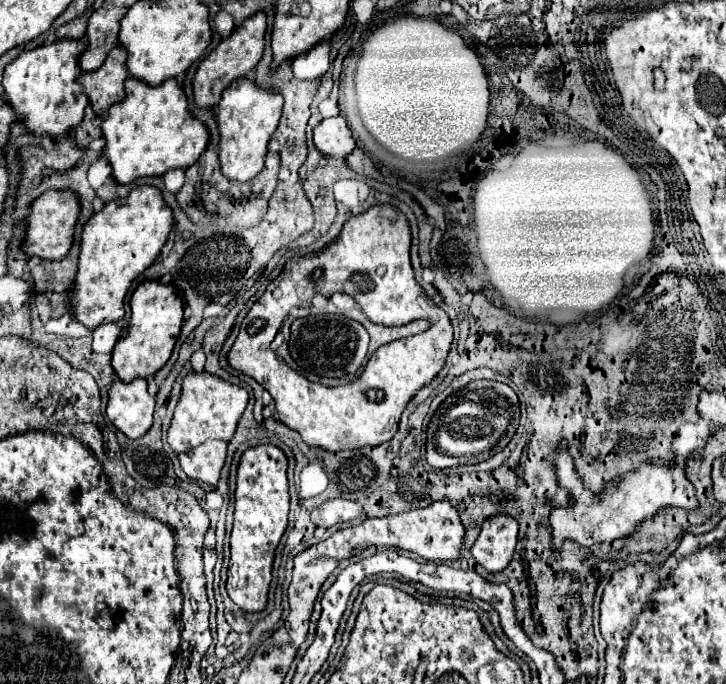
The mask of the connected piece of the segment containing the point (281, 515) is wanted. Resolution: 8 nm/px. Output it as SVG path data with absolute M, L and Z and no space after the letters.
M264 444L248 448L238 466L236 512L230 536L230 566L226 590L234 604L244 612L262 612L268 604L268 590L272 582L274 554L280 538L288 526L288 480L286 456L280 448Z

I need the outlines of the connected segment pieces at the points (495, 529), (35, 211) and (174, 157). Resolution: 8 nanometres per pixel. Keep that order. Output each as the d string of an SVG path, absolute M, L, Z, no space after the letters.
M498 512L482 524L482 532L472 548L472 556L488 572L500 572L510 564L516 542L518 542L518 520L504 512Z
M48 190L32 202L32 212L26 230L24 252L28 256L40 256L42 260L62 260L74 242L74 226L78 222L82 204L76 192L72 190Z
M130 76L126 80L126 98L112 104L102 134L106 138L104 156L114 168L112 176L118 184L130 184L140 176L160 176L170 168L186 170L200 158L210 140L206 124L192 116L184 86L176 78L150 86Z

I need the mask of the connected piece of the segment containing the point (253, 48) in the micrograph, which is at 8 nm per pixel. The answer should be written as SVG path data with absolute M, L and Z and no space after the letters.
M258 10L254 16L246 18L240 26L236 26L232 34L226 36L210 52L210 56L200 62L198 72L194 76L194 102L198 106L216 106L228 84L240 76L246 76L260 62L264 52L264 34L266 34L266 12Z

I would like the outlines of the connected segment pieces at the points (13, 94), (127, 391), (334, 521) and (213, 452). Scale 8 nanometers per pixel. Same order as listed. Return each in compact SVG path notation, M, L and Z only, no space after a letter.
M56 40L52 44L44 44L32 50L24 50L20 52L20 56L16 60L12 60L6 70L4 70L4 80L2 86L10 98L10 106L14 112L18 112L20 116L24 116L24 122L28 126L30 132L34 134L42 134L42 132L50 132L52 136L58 136L62 132L68 132L70 128L78 126L82 116L84 116L84 108L88 106L88 98L84 94L82 84L78 82L80 76L80 54L86 52L86 42L84 40Z
M136 378L128 384L122 380L112 382L108 390L106 416L120 432L132 440L144 436L152 426L152 414L154 396L148 394L144 378Z
M342 498L324 502L322 506L312 510L312 522L322 528L352 524L360 518L362 518L362 508L358 506L358 502L350 502L350 500L342 500Z
M206 440L204 444L178 454L178 458L188 478L216 486L226 460L226 442Z

